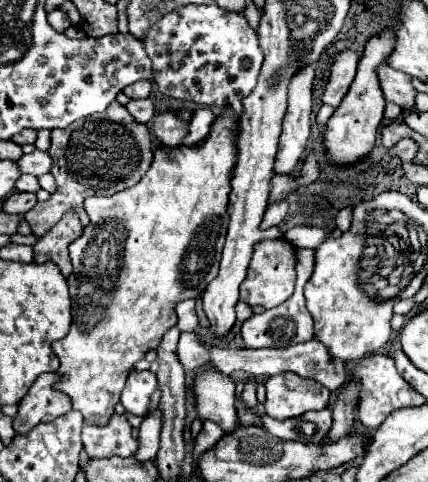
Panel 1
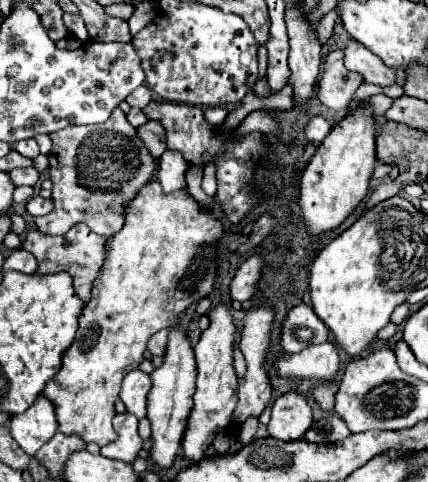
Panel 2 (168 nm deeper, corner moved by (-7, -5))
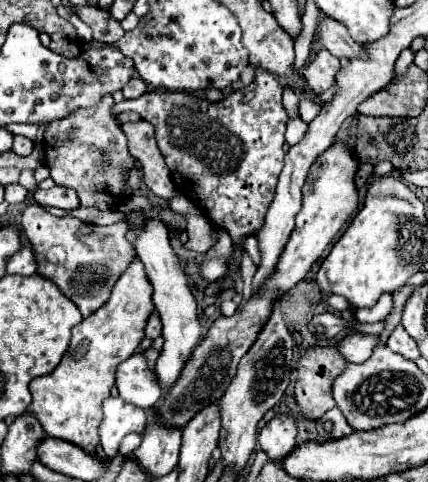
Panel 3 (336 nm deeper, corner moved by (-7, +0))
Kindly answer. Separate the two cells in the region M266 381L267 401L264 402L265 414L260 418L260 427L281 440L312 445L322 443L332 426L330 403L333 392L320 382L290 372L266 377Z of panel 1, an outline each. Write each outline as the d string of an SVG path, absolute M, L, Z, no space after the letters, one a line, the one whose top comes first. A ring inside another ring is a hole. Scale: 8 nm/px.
M285 372L266 377L265 413L277 419L296 418L309 411L330 407L332 391L320 382Z
M330 407L320 411L309 411L296 418L277 419L269 414L261 416L260 427L281 440L320 444L332 426Z

